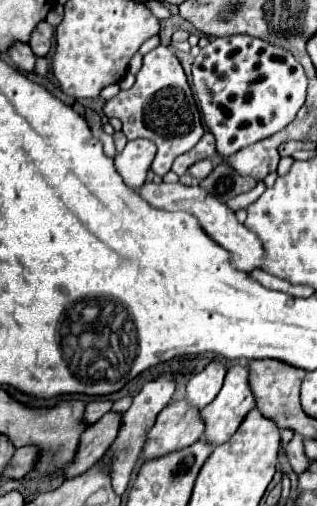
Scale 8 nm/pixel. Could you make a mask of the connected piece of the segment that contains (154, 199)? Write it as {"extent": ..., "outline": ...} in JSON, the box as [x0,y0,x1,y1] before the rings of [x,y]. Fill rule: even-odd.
{"extent":[138,183,262,271],"outline":[[[144,183],[138,189],[138,195],[150,203],[156,209],[164,209],[164,211],[186,211],[190,215],[194,215],[200,223],[200,227],[204,229],[204,233],[214,239],[220,247],[224,247],[226,251],[230,251],[234,255],[234,267],[238,271],[252,271],[256,267],[260,267],[260,257],[262,257],[262,245],[258,243],[258,237],[248,231],[242,223],[236,221],[234,211],[226,205],[220,203],[218,199],[214,199],[206,189],[194,185],[194,187],[186,187],[182,183]]]}

